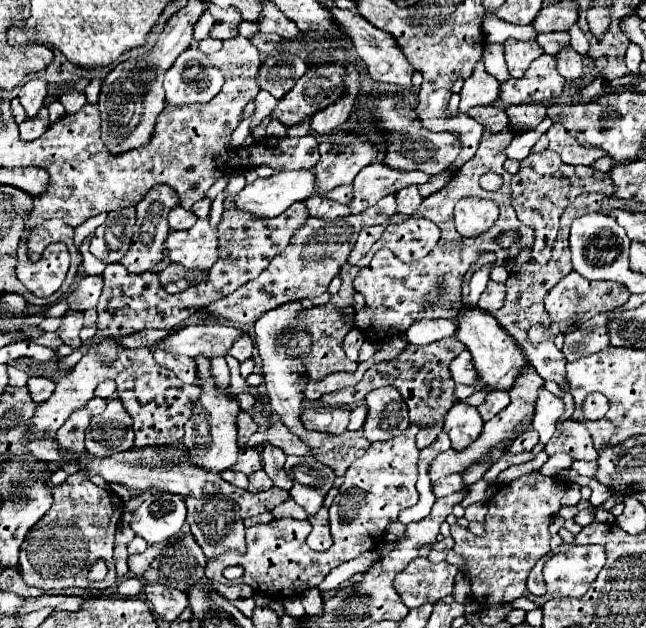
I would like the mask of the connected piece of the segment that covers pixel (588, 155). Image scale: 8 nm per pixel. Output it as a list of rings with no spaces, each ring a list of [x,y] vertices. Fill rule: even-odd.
[[[554,123],[548,131],[546,137],[550,141],[548,149],[556,151],[564,163],[568,165],[592,165],[596,159],[602,157],[602,149],[590,149],[578,143],[576,137],[572,137],[562,125]]]

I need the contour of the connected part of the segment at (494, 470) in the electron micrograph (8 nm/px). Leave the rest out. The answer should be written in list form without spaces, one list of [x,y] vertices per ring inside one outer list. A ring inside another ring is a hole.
[[[505,452],[503,456],[484,474],[483,477],[486,481],[496,481],[498,474],[506,470],[508,467],[526,463],[531,461],[533,458],[534,455],[532,452],[522,452],[518,454]]]

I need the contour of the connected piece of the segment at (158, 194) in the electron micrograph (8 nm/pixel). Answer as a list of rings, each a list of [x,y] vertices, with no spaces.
[[[154,185],[154,189],[150,189],[150,193],[146,193],[146,197],[136,205],[138,211],[136,211],[136,227],[134,227],[132,245],[126,253],[126,257],[122,257],[122,261],[120,261],[130,273],[152,271],[156,267],[156,263],[162,261],[162,257],[164,257],[162,243],[170,231],[168,213],[174,205],[178,205],[178,195],[168,185]]]

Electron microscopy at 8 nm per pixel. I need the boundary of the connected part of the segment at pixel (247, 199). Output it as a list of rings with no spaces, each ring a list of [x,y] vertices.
[[[282,171],[282,173],[274,173],[268,179],[256,179],[254,183],[246,185],[238,195],[236,195],[236,205],[238,209],[250,211],[256,217],[276,217],[280,213],[284,213],[292,203],[296,201],[304,201],[308,197],[312,197],[316,193],[318,185],[316,185],[316,177],[312,171]]]

